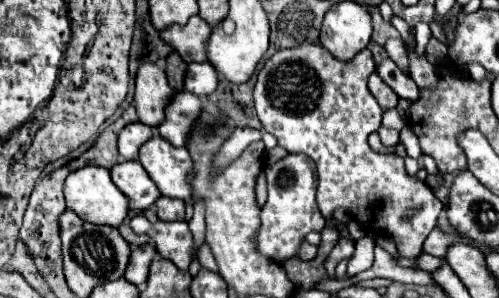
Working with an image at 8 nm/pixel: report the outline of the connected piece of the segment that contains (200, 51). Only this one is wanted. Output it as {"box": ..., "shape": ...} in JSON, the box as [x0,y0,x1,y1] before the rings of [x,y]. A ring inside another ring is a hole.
{"box":[160,16,212,62],"shape":[[[192,16],[188,24],[178,26],[174,24],[172,28],[166,28],[160,32],[162,40],[186,60],[186,62],[204,62],[206,60],[206,42],[212,34],[212,26],[208,26],[206,20],[200,16]]]}

